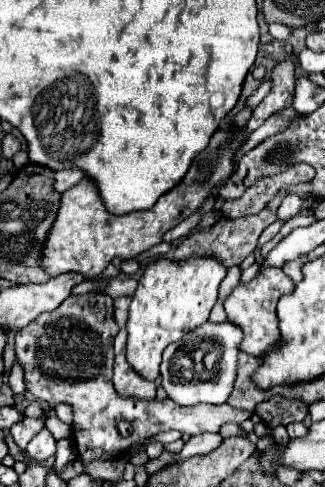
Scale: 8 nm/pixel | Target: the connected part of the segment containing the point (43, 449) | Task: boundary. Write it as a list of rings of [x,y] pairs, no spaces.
[[[42,428],[26,448],[26,454],[36,462],[44,462],[46,458],[54,456],[54,452],[56,452],[56,440],[48,428]]]

